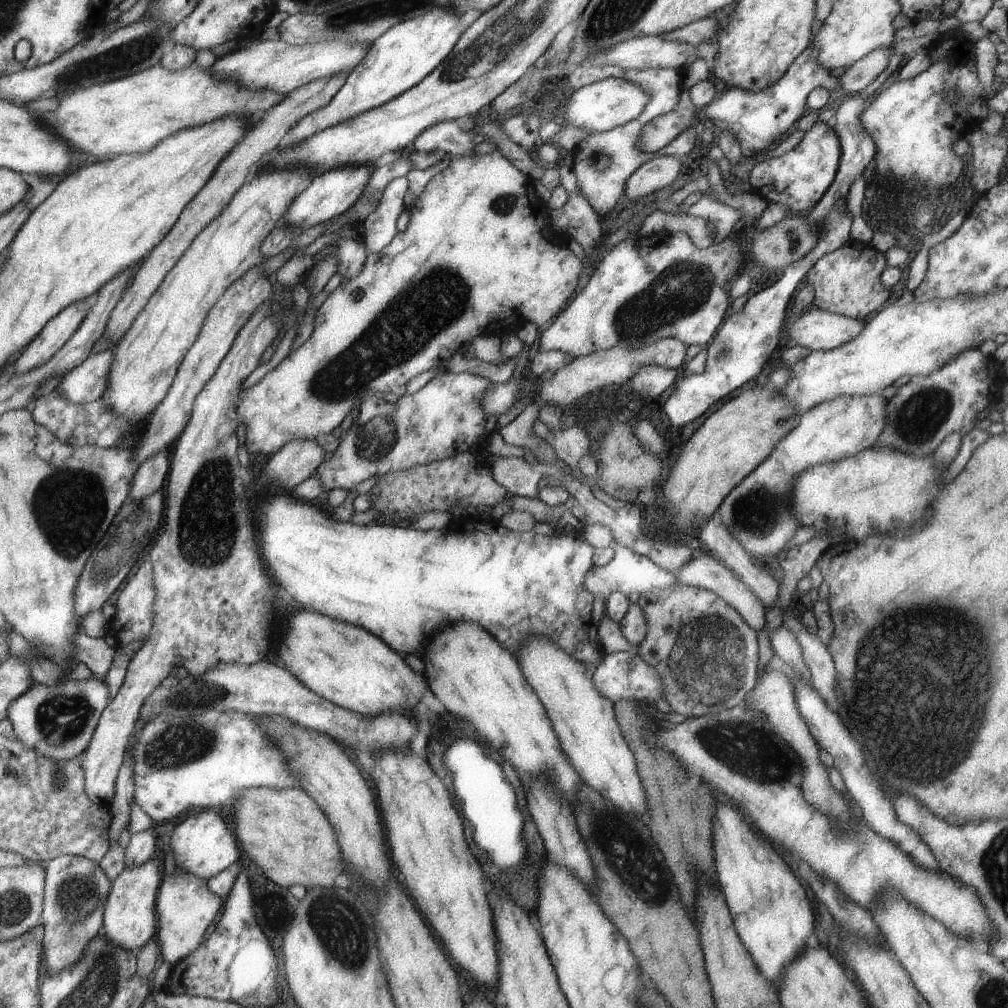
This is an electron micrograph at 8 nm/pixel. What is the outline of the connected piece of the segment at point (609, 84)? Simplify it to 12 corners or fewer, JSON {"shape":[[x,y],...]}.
{"shape":[[609,77],[574,91],[565,123],[605,133],[638,121],[649,94]]}

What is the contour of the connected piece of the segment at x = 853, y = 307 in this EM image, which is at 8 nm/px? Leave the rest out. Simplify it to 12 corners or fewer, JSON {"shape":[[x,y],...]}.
{"shape":[[847,240],[807,272],[817,309],[863,319],[889,298],[887,267]]}

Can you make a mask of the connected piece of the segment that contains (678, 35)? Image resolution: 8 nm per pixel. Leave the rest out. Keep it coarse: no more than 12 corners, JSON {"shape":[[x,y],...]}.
{"shape":[[716,16],[689,22],[659,34],[669,42],[695,46],[712,42]]}

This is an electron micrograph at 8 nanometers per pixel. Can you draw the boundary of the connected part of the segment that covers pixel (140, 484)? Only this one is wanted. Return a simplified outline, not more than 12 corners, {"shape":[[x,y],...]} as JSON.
{"shape":[[167,446],[141,462],[127,501],[163,488]]}

